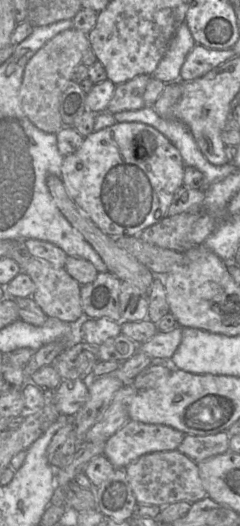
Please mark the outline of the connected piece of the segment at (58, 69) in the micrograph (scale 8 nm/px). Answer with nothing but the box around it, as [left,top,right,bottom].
[20,28,90,134]

